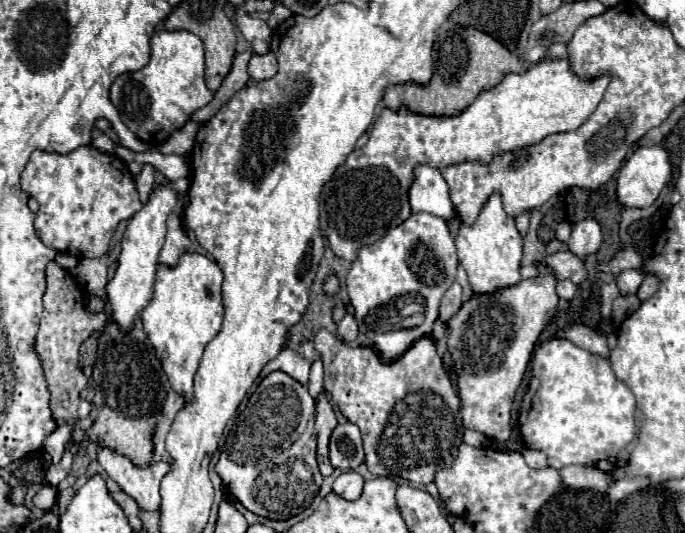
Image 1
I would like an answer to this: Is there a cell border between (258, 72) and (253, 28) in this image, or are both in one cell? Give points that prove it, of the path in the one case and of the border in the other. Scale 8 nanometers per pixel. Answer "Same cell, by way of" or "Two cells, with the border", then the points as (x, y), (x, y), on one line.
Two cells, with the border (253, 53), (265, 54), (266, 52), (268, 52), (269, 49)

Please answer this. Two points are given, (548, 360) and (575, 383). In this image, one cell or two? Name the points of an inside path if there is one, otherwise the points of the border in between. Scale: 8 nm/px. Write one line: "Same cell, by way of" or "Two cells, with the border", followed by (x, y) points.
Same cell, by way of (573, 367)

